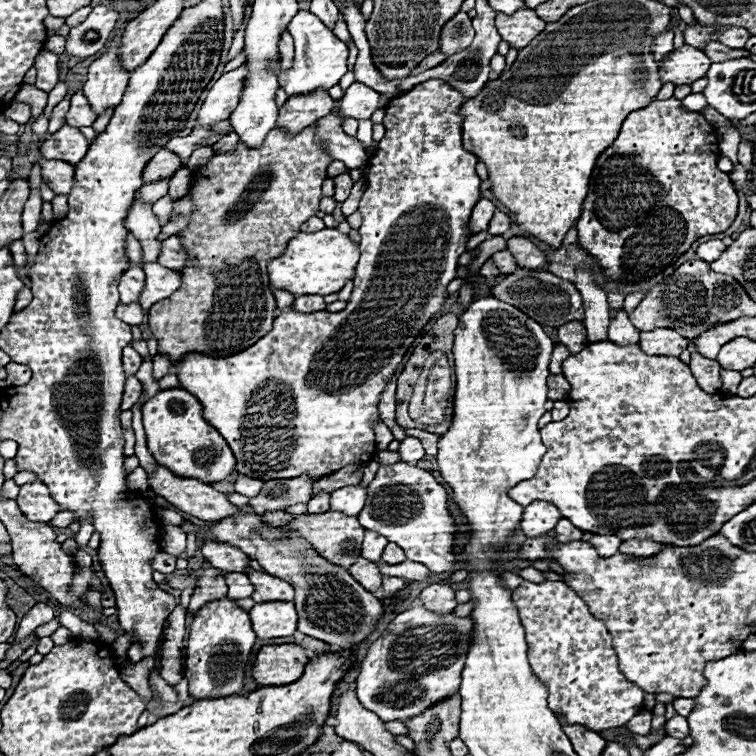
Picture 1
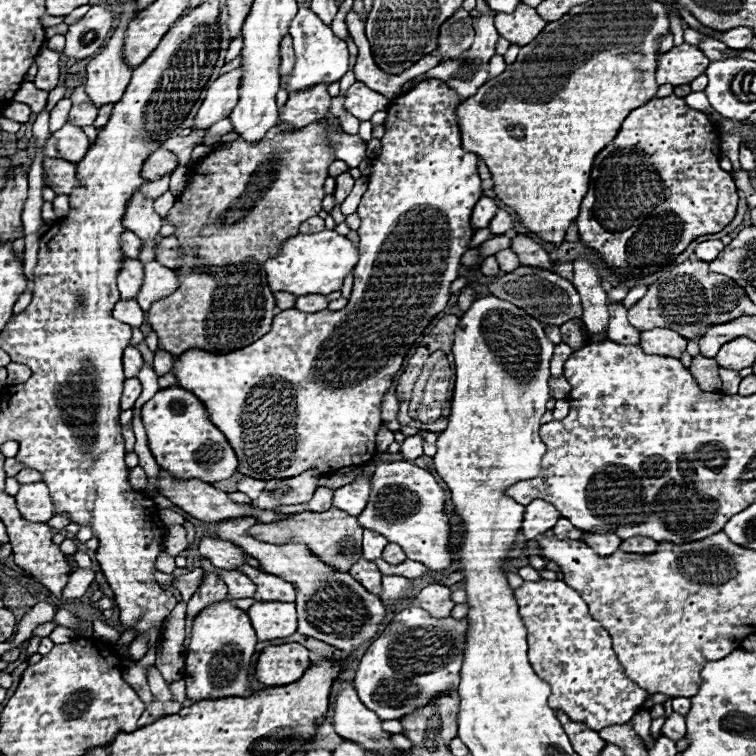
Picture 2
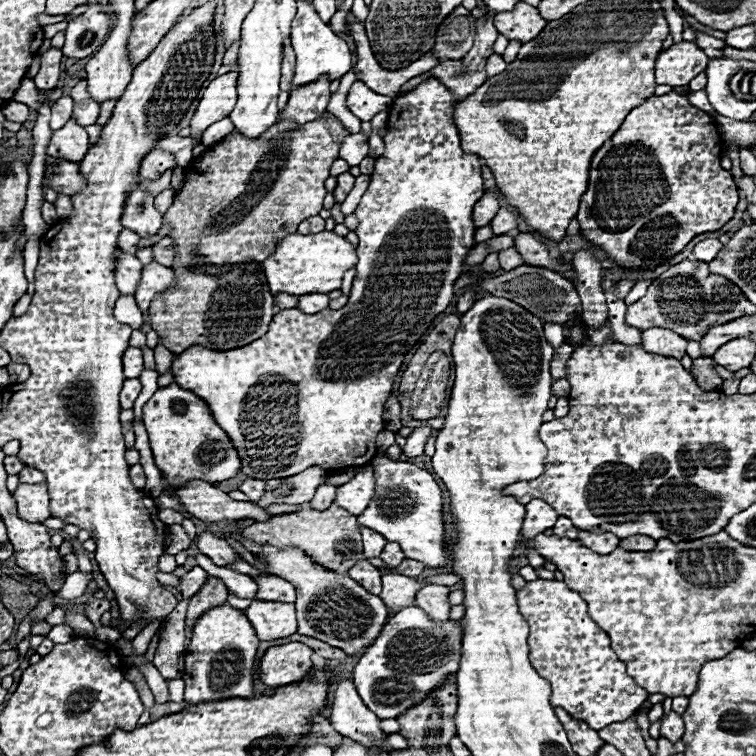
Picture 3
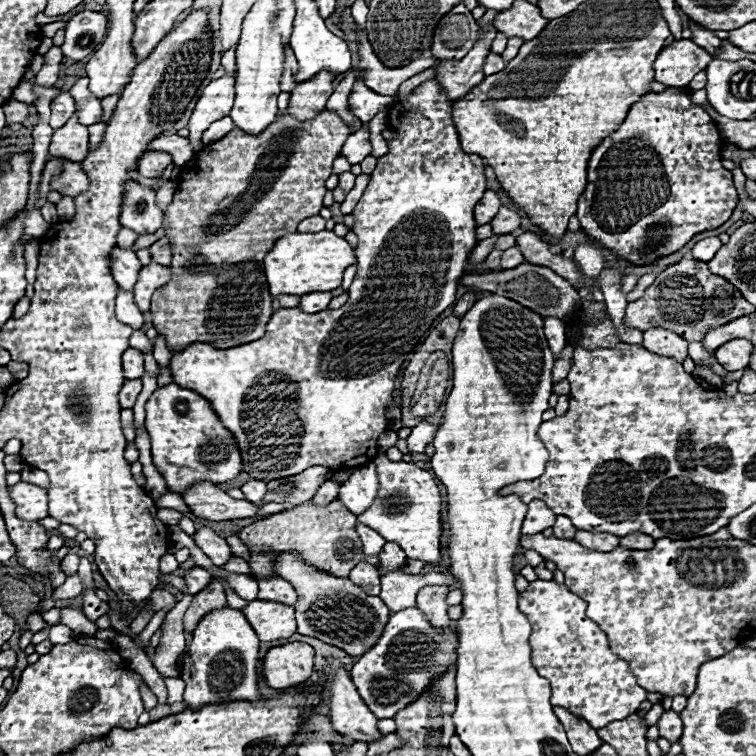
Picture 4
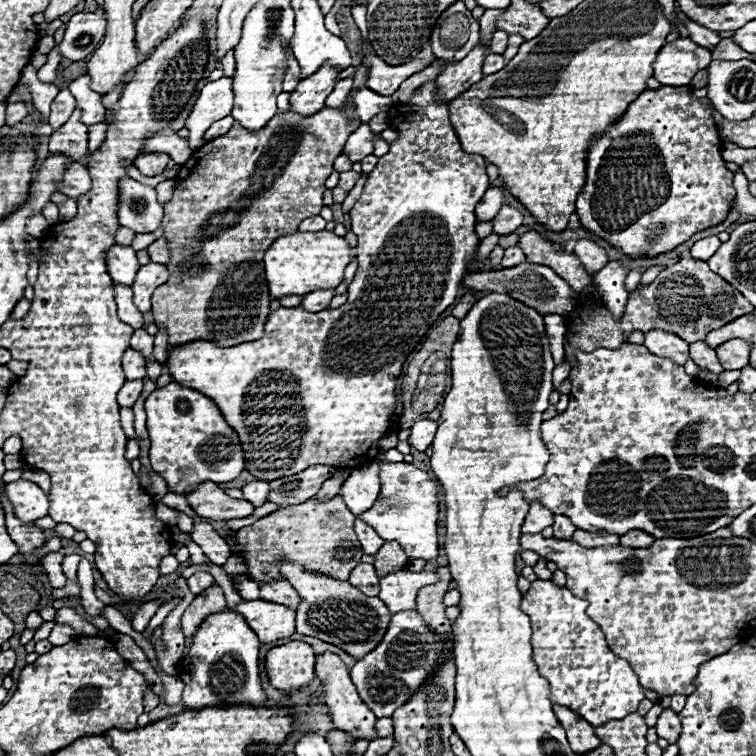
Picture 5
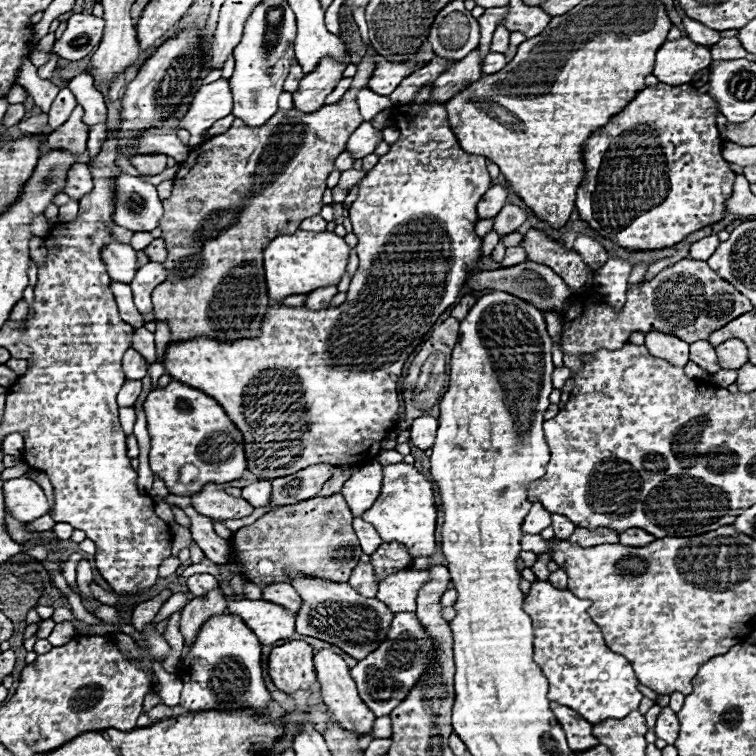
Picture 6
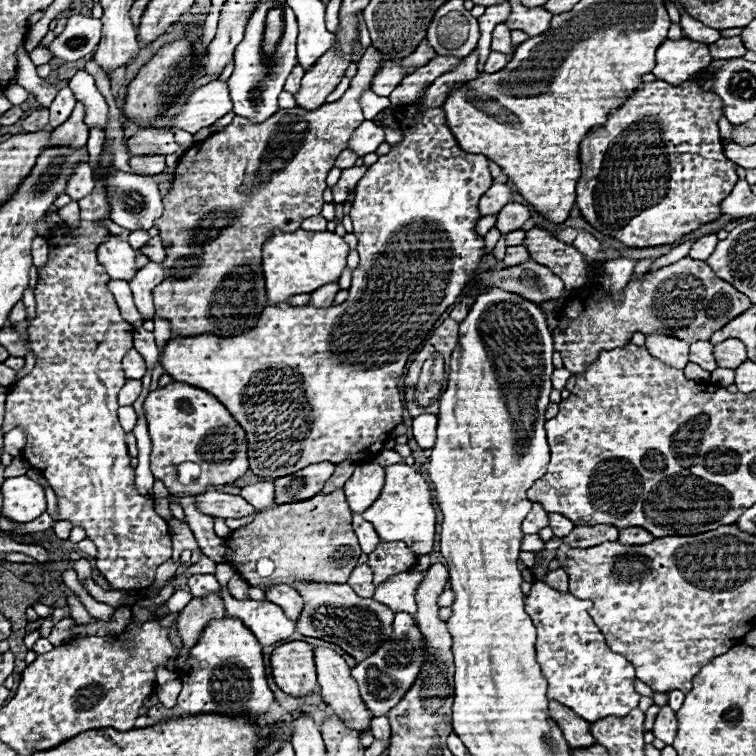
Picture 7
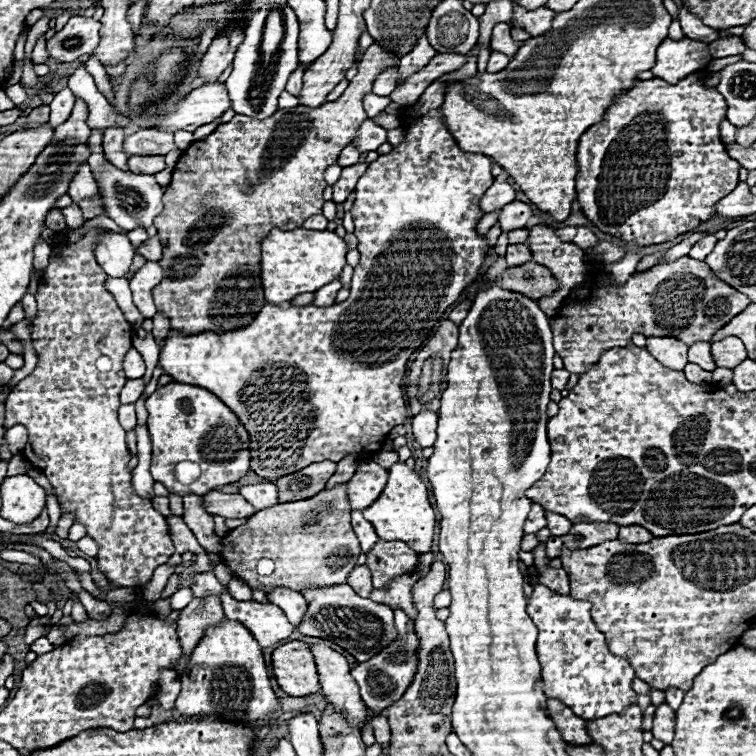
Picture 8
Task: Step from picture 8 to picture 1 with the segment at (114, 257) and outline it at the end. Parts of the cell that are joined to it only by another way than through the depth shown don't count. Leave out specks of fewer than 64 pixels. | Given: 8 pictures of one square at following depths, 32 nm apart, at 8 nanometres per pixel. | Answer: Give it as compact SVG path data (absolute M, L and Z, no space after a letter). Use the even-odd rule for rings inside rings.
M128 268L124 272L124 276L120 278L120 302L122 304L132 304L132 302L138 302L140 298L140 292L144 288L144 282L146 282L146 276L142 272L142 268Z

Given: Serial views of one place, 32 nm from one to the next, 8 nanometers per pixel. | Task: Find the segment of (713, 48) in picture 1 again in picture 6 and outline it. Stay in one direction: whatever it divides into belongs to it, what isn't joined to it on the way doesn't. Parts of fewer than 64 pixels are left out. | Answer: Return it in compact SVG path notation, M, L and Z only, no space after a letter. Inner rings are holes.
M684 16L682 24L684 24L684 28L686 28L690 40L694 40L696 44L714 46L714 44L720 40L720 34L718 34L716 30L710 30L710 28L706 28L706 26L702 26L702 24L694 22L694 20L690 20L688 16Z

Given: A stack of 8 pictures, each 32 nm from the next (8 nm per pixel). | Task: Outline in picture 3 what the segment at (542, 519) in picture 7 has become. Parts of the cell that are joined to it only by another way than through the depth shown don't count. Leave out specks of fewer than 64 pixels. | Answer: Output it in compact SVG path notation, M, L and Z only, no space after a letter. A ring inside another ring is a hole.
M536 498L530 504L526 504L526 518L524 518L522 534L524 538L534 538L536 534L542 534L544 530L552 528L556 520L558 520L558 514L554 512L554 508L546 504L544 500Z

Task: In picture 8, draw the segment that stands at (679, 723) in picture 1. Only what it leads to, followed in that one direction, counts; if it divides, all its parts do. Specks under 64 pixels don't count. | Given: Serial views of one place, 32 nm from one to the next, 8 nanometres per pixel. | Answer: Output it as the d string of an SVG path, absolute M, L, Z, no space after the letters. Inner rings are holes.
M660 704L654 716L654 728L652 728L654 738L662 740L664 744L670 744L674 738L674 726L676 726L674 710L668 704Z

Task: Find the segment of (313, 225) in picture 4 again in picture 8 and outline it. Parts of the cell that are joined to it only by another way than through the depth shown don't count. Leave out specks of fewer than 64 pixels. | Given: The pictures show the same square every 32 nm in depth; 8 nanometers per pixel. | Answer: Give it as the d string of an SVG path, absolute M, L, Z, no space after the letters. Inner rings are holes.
M316 214L316 216L310 216L302 226L306 230L326 230L326 224L328 224L328 220L322 214Z

